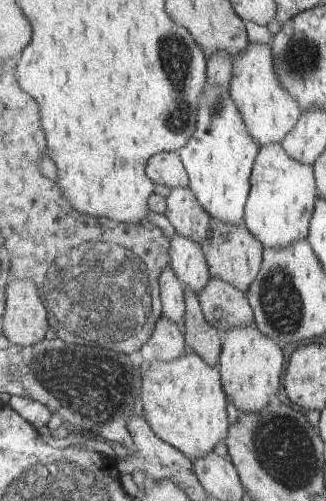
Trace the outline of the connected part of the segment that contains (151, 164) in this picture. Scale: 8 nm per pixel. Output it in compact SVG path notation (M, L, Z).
M164 151L153 155L146 166L146 173L154 182L171 190L190 186L190 174L178 151Z

